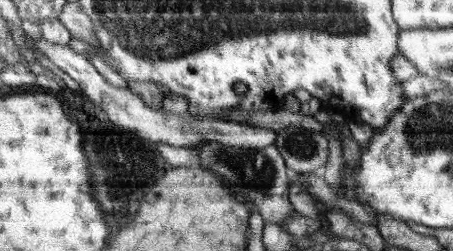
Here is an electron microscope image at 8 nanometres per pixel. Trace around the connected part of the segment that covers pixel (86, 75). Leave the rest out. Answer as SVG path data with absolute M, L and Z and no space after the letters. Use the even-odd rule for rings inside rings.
M41 36L35 40L37 48L50 58L61 70L75 80L98 107L101 107L109 118L120 127L131 129L141 138L147 138L154 143L164 143L173 147L194 148L198 143L212 143L218 141L222 145L232 147L246 147L250 149L265 149L276 146L279 132L270 128L253 127L250 124L228 122L222 119L208 119L202 115L194 115L190 111L183 114L170 113L157 107L148 107L138 95L134 95L129 88L112 85L98 69L92 65L85 55L79 54L69 45L58 45Z

